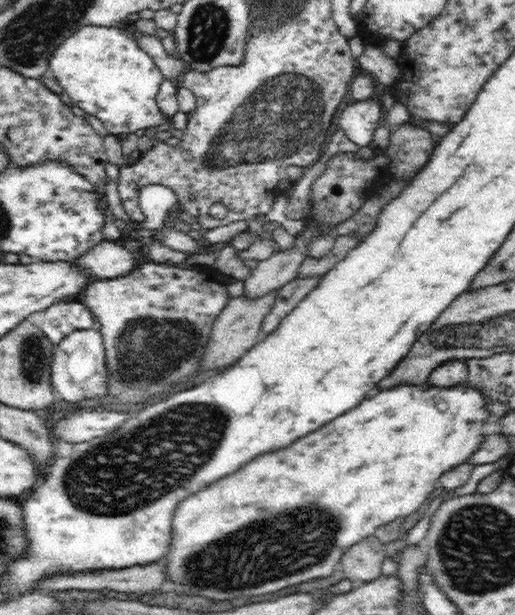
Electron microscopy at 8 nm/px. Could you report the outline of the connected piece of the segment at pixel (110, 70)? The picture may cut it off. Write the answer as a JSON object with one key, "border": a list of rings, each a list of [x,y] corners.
{"border":[[[88,26],[76,30],[68,40],[59,44],[49,58],[49,69],[56,82],[70,96],[76,110],[83,115],[99,118],[107,128],[109,138],[128,135],[138,128],[152,128],[164,122],[164,114],[158,105],[158,94],[163,81],[155,61],[138,46],[136,37],[124,27],[106,28]]]}

